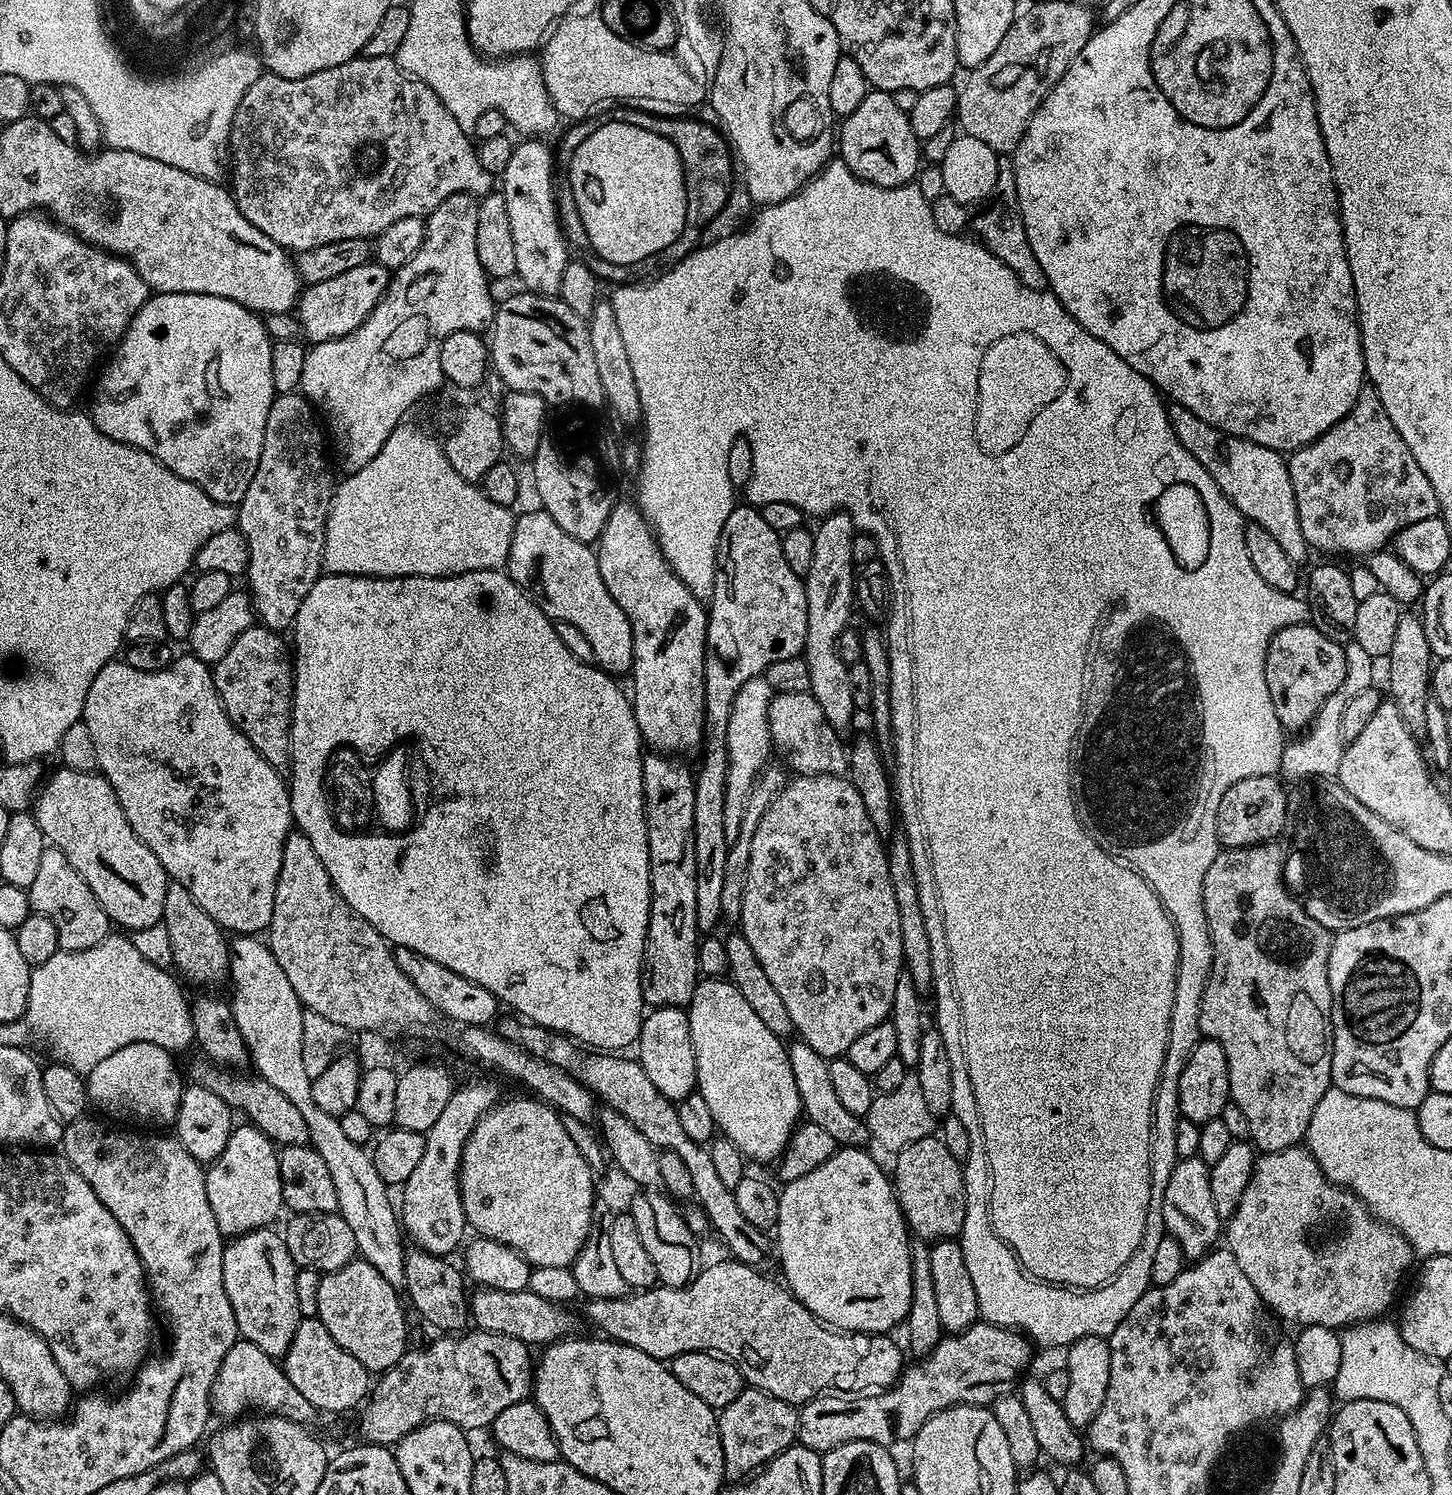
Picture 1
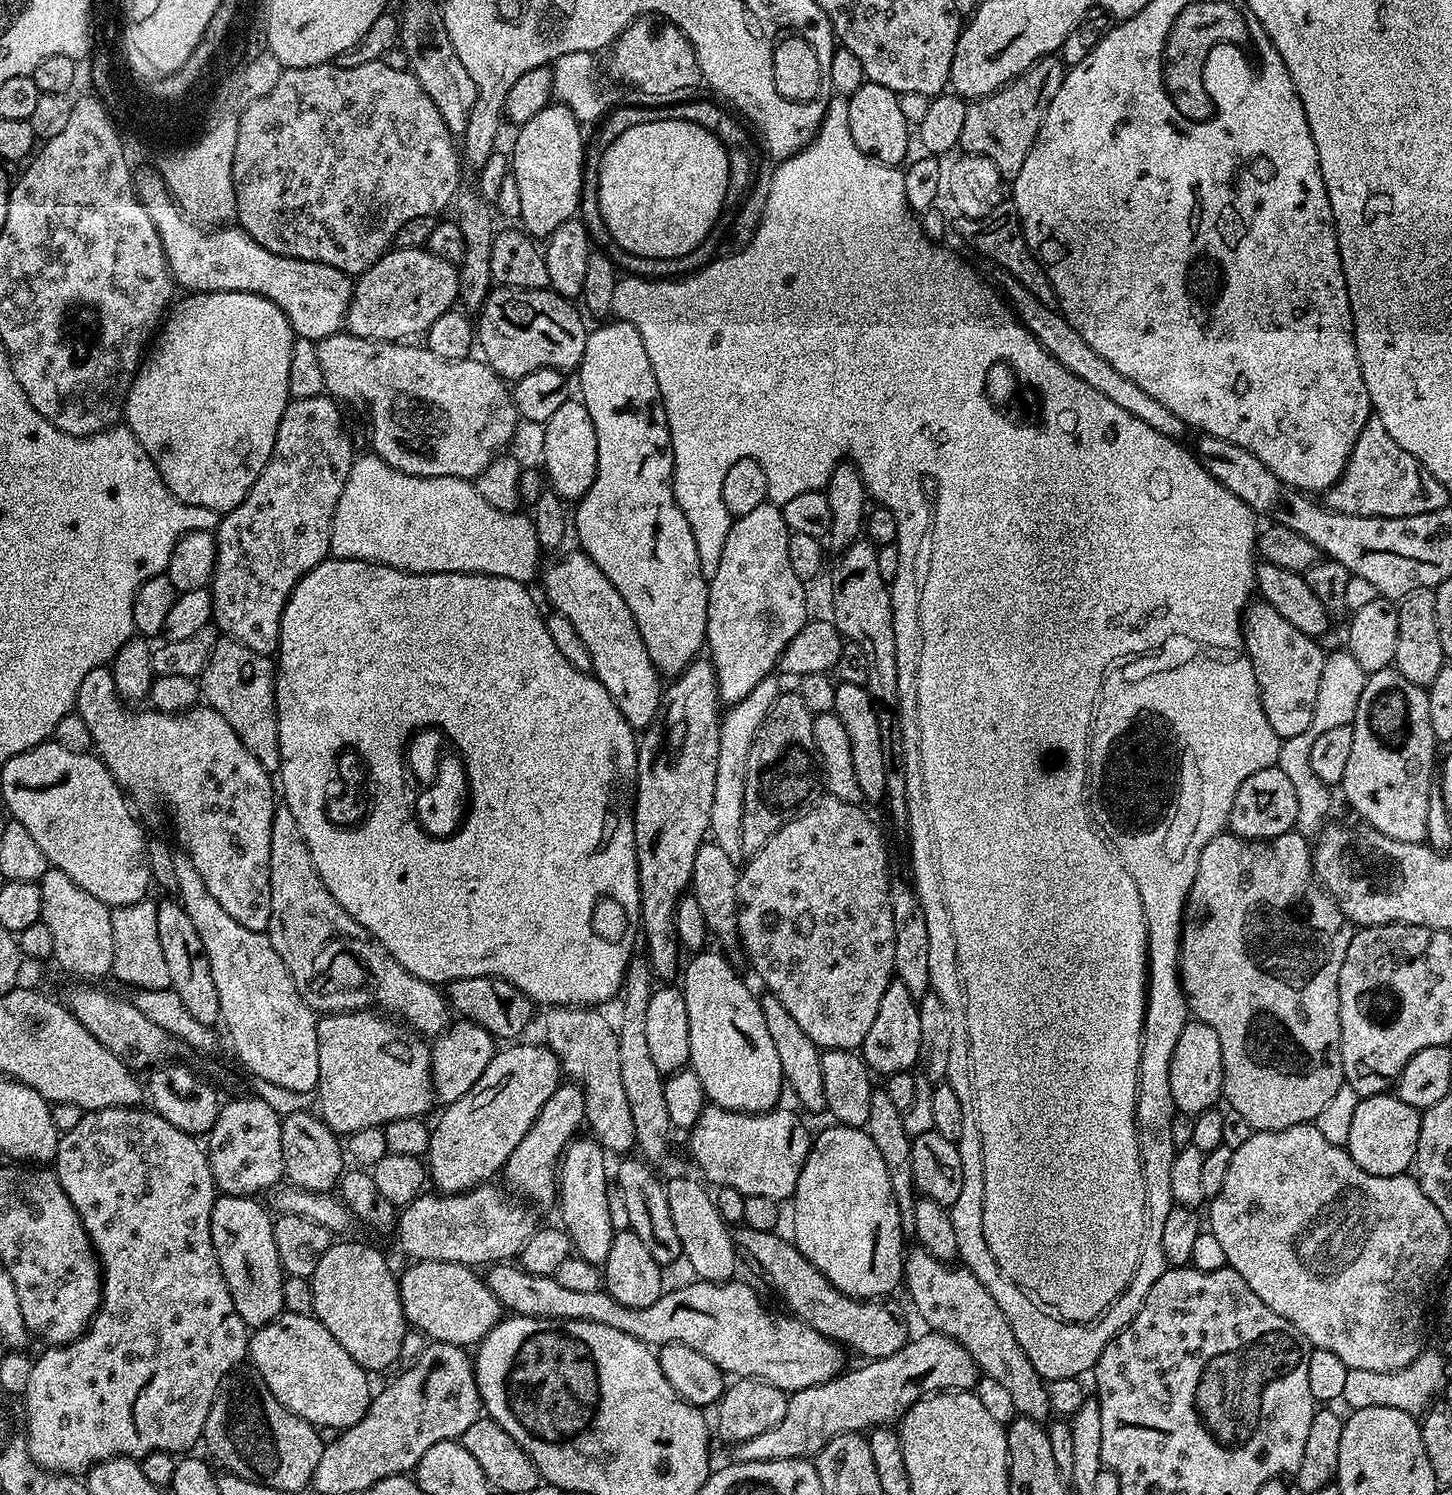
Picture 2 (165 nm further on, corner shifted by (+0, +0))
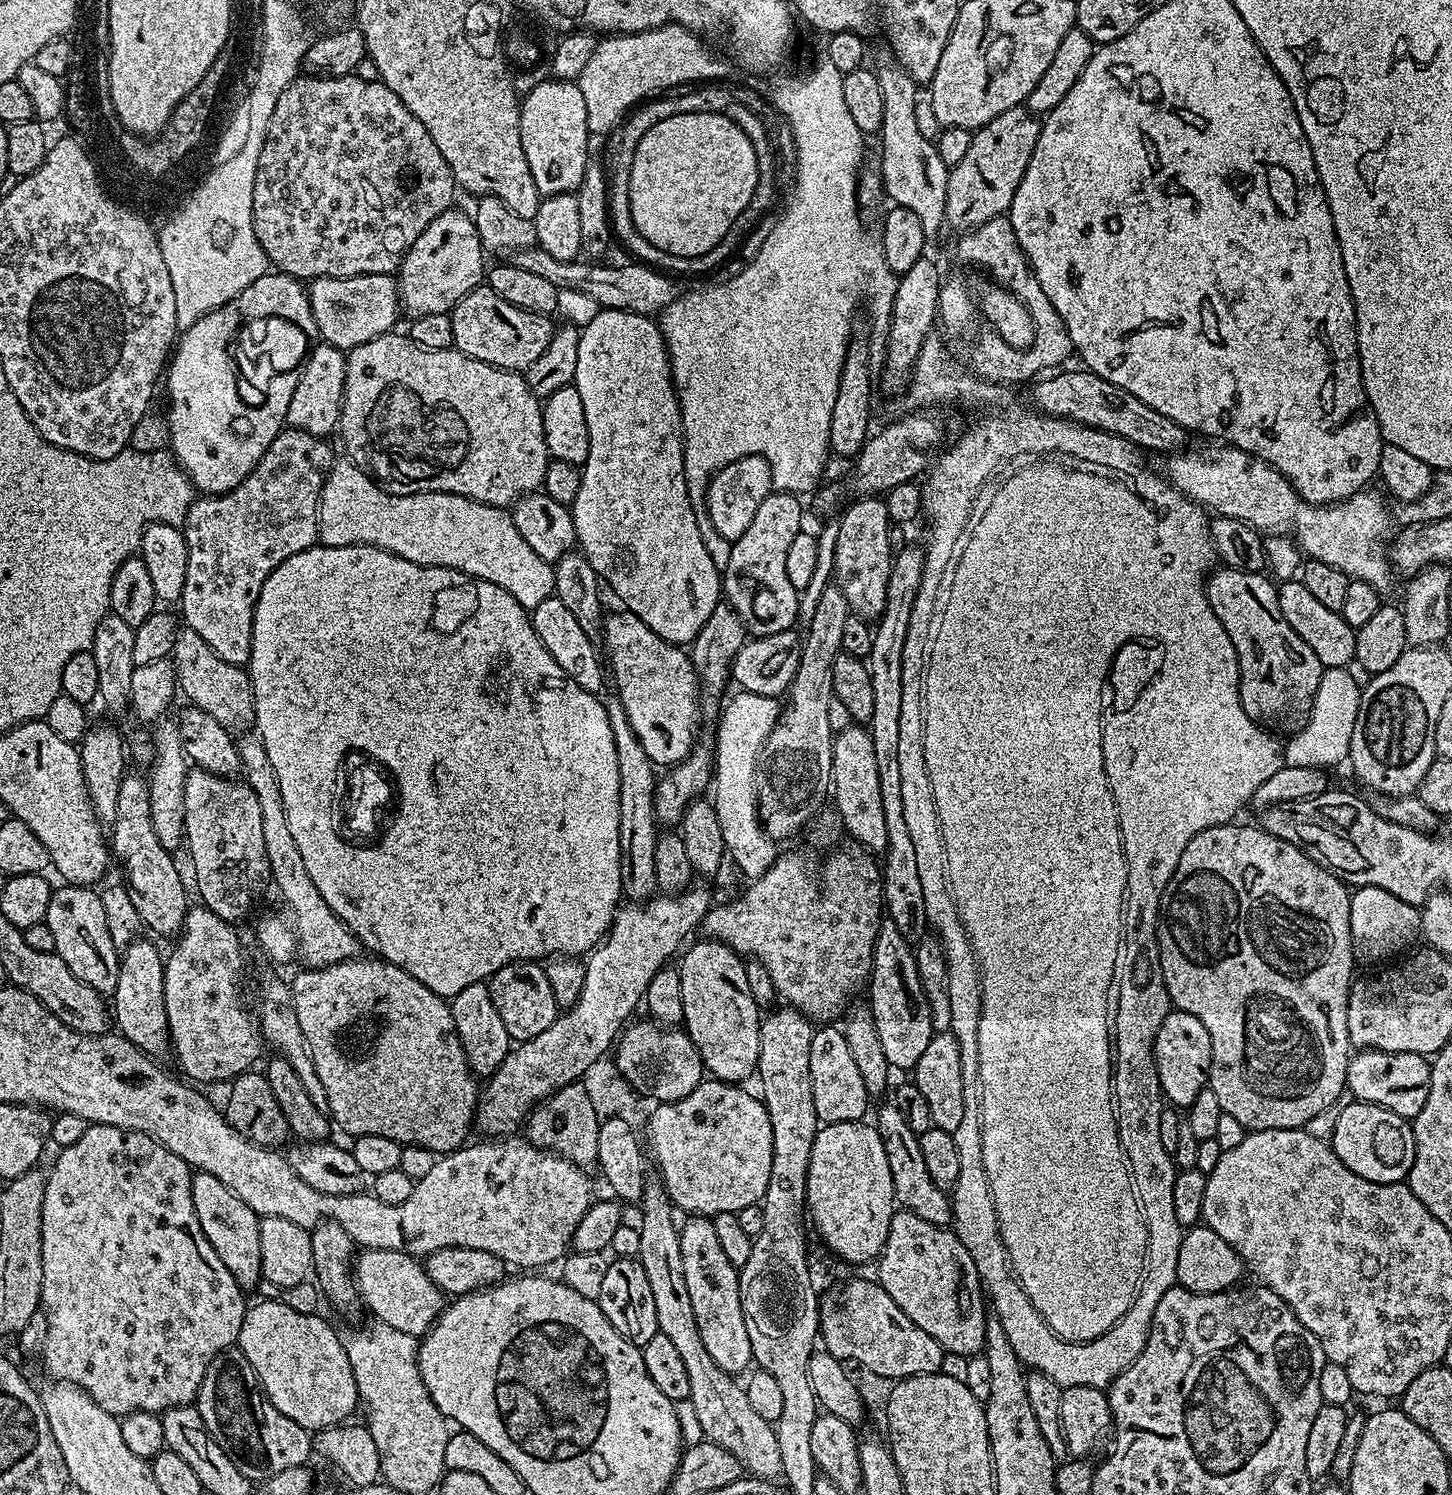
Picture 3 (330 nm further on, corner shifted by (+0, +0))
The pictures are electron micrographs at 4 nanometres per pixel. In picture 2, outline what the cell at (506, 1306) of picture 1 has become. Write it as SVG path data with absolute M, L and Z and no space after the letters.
M417 1260L399 1273L400 1305L405 1321L415 1331L437 1344L479 1345L502 1318L498 1298L488 1289L479 1271L467 1264Z

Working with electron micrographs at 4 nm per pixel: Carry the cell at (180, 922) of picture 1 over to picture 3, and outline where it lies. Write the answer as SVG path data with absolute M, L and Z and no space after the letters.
M165 719L159 725L156 736L154 732L154 743L156 746L156 758L151 765L149 794L150 794L150 817L154 826L155 837L171 854L178 853L186 840L186 829L184 826L184 811L186 810L186 778L190 771L190 761L184 754L180 730L175 719Z

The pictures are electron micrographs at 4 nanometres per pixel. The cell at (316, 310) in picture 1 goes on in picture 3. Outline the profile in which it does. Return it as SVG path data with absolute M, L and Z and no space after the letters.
M449 210L443 212L410 246L410 250L405 254L403 262L398 269L398 291L400 293L400 306L405 313L409 312L409 317L415 318L422 314L442 314L451 313L452 307L466 294L470 294L475 288L481 287L486 276L486 253L484 247L480 245L478 230L471 215L466 211L456 212Z

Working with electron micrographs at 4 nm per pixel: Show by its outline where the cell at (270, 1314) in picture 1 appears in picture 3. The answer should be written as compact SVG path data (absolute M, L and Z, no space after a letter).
M196 1172L192 1178L192 1197L194 1198L194 1214L198 1214L198 1226L202 1226L202 1234L214 1246L214 1254L222 1258L222 1266L234 1274L234 1282L238 1282L241 1290L249 1290L256 1283L261 1283L260 1267L262 1266L262 1250L258 1247L258 1226L260 1217L230 1186L222 1186L214 1174Z

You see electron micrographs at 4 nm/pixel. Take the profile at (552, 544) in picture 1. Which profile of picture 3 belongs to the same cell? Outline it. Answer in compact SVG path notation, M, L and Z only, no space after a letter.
M627 610L620 612L610 611L603 617L602 656L606 661L610 680L616 683L614 696L620 700L626 717L630 722L630 728L637 736L642 749L656 766L671 766L680 763L688 757L696 736L696 704L698 708L698 685L696 671L692 668L689 653L683 647L668 644L642 618Z

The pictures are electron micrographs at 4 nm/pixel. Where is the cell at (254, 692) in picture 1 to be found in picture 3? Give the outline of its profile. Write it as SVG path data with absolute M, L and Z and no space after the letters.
M187 626L181 627L176 633L176 641L170 657L176 666L176 682L182 696L193 708L206 710L210 718L215 718L219 724L233 734L244 734L256 723L254 714L254 690L252 680L241 665L222 662L194 630Z

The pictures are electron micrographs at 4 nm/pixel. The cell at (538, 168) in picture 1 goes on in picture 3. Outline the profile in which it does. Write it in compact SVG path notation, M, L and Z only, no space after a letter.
M547 79L523 93L520 101L522 151L526 153L526 163L530 166L528 173L532 175L534 186L538 186L541 197L575 193L590 163L586 101L582 99L579 83Z

